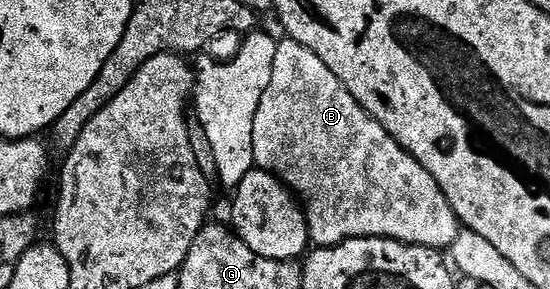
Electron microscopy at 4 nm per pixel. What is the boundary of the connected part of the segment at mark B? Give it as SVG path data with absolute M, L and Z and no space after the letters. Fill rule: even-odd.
M290 38L279 40L277 58L273 60L273 82L269 84L269 90L265 90L265 94L261 98L261 106L257 108L257 118L253 120L253 154L256 169L274 175L301 201L307 215L312 245L320 248L333 248L337 244L343 244L347 240L356 240L362 236L383 236L386 240L399 240L403 244L420 244L423 248L447 250L459 237L461 231L459 220L449 206L441 186L437 186L433 174L429 174L429 170L425 170L425 166L421 166L421 162L417 162L417 158L410 156L388 134L385 126L381 126L381 122L374 120L361 107L357 98L353 98L353 94L349 94L349 90L345 90L345 86L337 78L337 74L333 74L333 70L329 70L329 66L325 66L325 62L321 62L321 58L317 58L317 54L313 54L313 50L301 46L296 40Z

